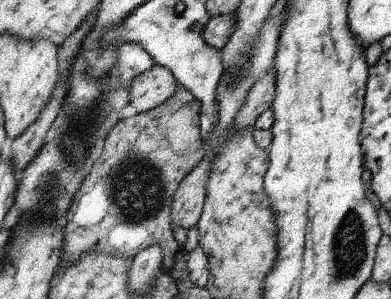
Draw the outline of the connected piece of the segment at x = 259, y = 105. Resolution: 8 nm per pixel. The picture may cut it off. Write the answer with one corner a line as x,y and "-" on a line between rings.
272,68
267,75
254,86
248,95
248,102
237,115
234,128
242,130
247,126
254,126
259,115
271,108
276,95
276,71

